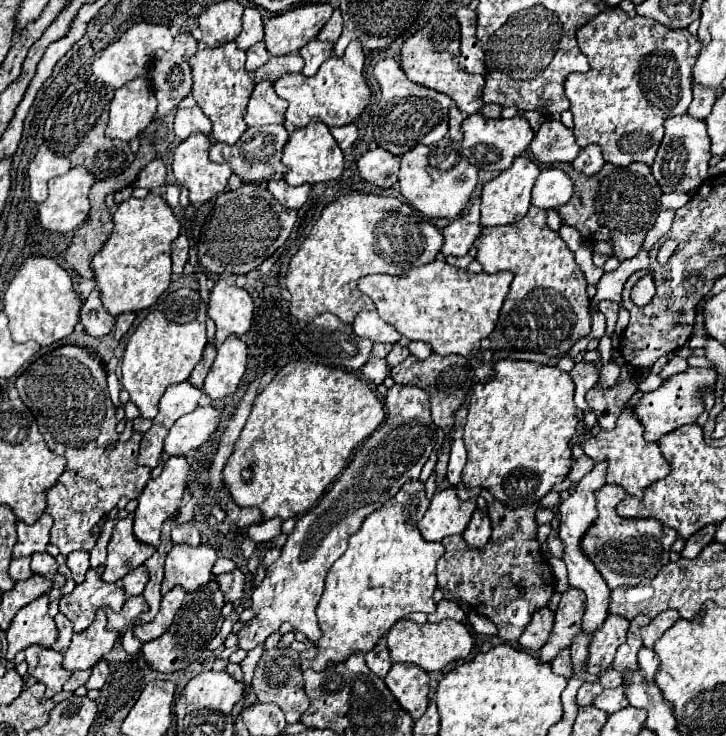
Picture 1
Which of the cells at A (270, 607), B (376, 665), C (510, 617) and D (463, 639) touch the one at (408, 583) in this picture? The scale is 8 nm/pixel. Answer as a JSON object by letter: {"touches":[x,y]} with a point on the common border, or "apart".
{"A":{"touches":[345,550]},"B":{"touches":[373,648]},"C":{"touches":[436,570]},"D":{"touches":[392,625]}}

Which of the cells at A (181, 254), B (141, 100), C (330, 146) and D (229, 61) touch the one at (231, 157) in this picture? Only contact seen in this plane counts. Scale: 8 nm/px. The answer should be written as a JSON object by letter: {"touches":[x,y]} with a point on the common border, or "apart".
{"A":"apart","B":"apart","C":{"touches":[281,155]},"D":{"touches":[232,143]}}

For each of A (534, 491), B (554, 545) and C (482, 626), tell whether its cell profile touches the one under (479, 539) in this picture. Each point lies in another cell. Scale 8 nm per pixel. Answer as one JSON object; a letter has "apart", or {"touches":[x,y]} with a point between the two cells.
{"A":"apart","B":"apart","C":"apart"}

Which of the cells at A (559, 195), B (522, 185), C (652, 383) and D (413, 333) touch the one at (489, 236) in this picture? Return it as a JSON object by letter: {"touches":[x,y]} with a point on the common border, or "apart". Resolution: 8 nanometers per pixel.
{"A":{"touches":[539,207]},"B":{"touches":[508,223]},"C":"apart","D":{"touches":[502,303]}}

